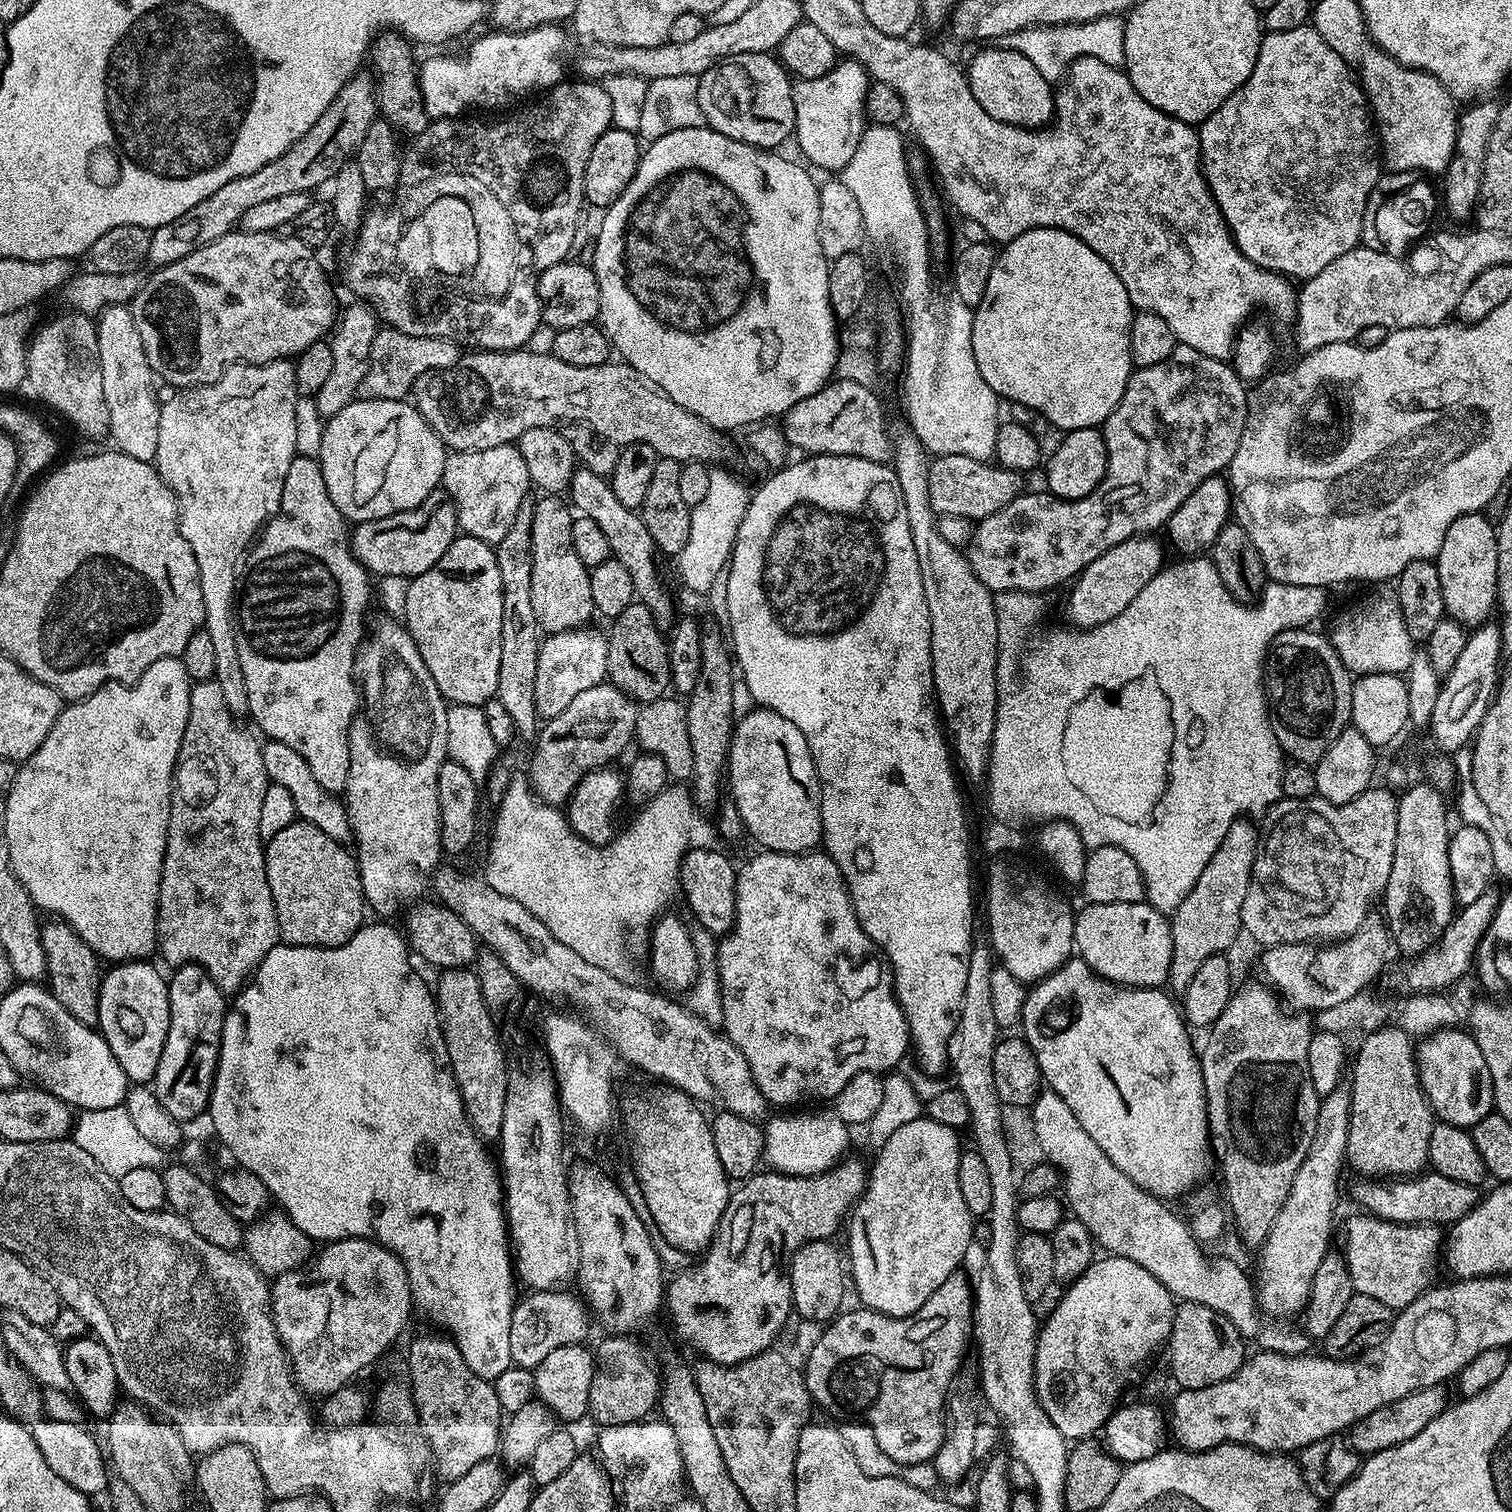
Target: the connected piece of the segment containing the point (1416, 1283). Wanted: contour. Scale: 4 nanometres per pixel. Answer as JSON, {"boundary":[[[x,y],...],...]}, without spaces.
{"boundary":[[[1359,1214],[1352,1216],[1344,1224],[1344,1248],[1342,1255],[1350,1270],[1352,1291],[1357,1296],[1369,1296],[1382,1302],[1382,1306],[1399,1310],[1410,1306],[1423,1292],[1433,1287],[1436,1276],[1436,1260],[1442,1256],[1442,1232],[1435,1224],[1395,1224],[1389,1220],[1379,1220],[1376,1216]]]}

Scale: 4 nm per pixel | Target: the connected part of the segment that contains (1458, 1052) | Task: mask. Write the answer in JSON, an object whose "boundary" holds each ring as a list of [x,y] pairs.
{"boundary":[[[1456,1026],[1448,1027],[1423,1037],[1415,1045],[1416,1069],[1420,1071],[1420,1086],[1433,1113],[1445,1124],[1471,1129],[1482,1118],[1493,1115],[1494,1090],[1478,1042],[1471,1031],[1459,1030]]]}

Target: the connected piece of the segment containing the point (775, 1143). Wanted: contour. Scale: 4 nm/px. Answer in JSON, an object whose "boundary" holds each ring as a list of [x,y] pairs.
{"boundary":[[[796,1110],[793,1116],[776,1116],[769,1124],[763,1125],[764,1130],[764,1156],[773,1169],[784,1172],[787,1176],[813,1176],[819,1172],[825,1172],[840,1163],[844,1152],[850,1148],[850,1128],[838,1118],[834,1110],[828,1112],[804,1112],[808,1110]]]}

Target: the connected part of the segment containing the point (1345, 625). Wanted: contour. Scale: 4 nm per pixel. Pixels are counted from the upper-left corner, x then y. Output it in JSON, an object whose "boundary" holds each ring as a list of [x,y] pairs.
{"boundary":[[[1392,594],[1376,596],[1373,600],[1342,613],[1332,624],[1330,639],[1338,658],[1342,658],[1348,671],[1357,677],[1383,672],[1395,676],[1407,673],[1410,662],[1418,651],[1410,633],[1406,631],[1406,622],[1402,622],[1400,603]]]}

